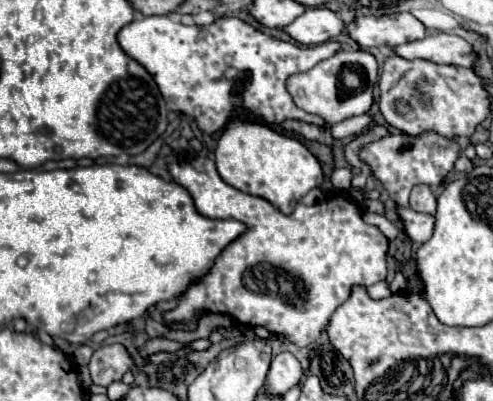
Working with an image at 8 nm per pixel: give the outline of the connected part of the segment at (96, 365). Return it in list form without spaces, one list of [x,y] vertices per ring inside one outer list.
[[[113,343],[113,345],[101,345],[95,349],[89,371],[95,385],[109,385],[113,381],[121,381],[121,377],[133,369],[133,359],[125,345]]]

